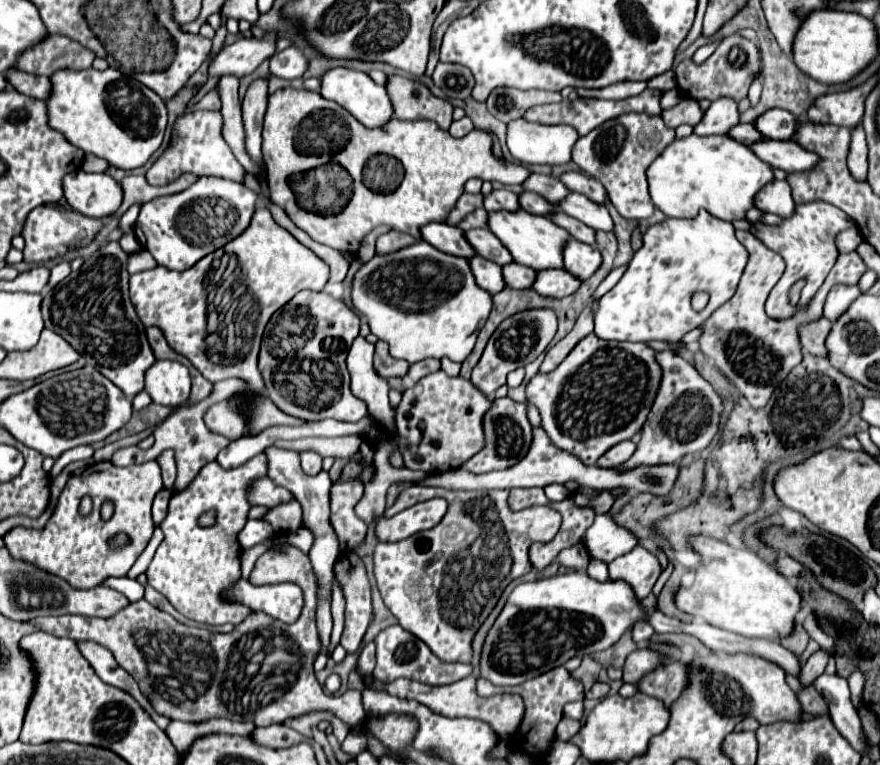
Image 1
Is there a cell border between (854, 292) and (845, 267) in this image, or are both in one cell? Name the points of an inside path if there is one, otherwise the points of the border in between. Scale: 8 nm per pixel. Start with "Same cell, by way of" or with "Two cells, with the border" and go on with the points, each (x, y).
Two cells, with the border (823, 316), (823, 308), (828, 293), (830, 293), (830, 291), (837, 284), (844, 284), (847, 286), (858, 286)

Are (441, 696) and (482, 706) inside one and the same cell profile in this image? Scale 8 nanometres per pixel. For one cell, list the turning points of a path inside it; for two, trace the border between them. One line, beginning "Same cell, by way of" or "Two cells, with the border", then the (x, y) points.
Same cell, by way of (462, 700)

